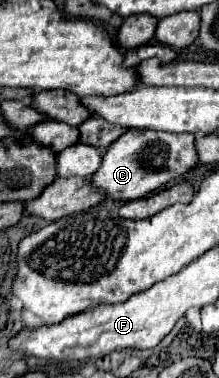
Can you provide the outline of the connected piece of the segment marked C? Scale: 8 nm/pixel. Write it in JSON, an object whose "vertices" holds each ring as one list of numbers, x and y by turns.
{"vertices":[[127,130,121,138,117,138,103,154,103,164,93,176,93,186,107,192,113,200,137,200,143,198,155,190,161,190,169,182,181,178,189,170,197,166,197,154,195,154,195,134,155,134,155,130]]}

